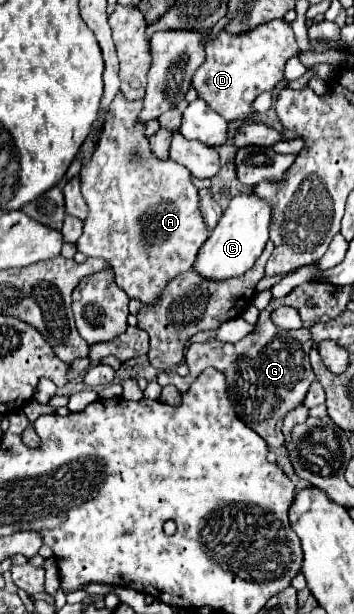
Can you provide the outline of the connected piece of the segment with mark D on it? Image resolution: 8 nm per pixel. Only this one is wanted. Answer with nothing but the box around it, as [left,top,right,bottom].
[193,18,299,120]

